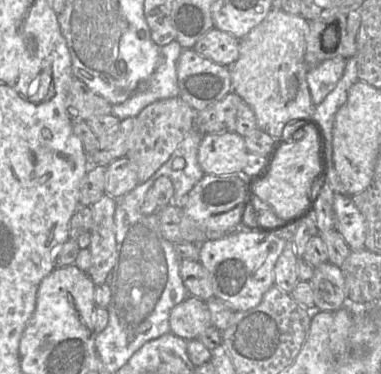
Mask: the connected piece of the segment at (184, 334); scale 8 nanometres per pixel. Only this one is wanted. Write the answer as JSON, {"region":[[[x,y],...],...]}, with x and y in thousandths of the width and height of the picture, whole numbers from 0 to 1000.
{"region":[[[493,791],[444,845],[446,890],[488,912],[512,909],[559,872],[541,805]]]}

